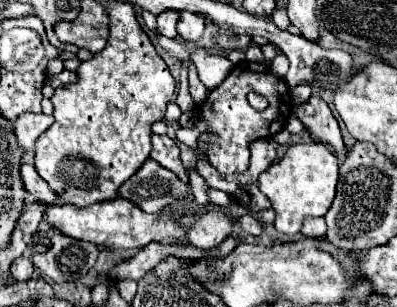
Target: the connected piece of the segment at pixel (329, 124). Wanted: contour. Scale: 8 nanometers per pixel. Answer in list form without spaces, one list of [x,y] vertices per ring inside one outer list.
[[[314,94],[314,96],[310,96],[308,102],[296,106],[294,112],[300,118],[300,122],[310,130],[312,140],[332,144],[334,150],[338,152],[338,160],[342,162],[346,156],[346,146],[342,142],[340,126],[336,122],[336,118],[332,116],[328,104],[320,96]]]

